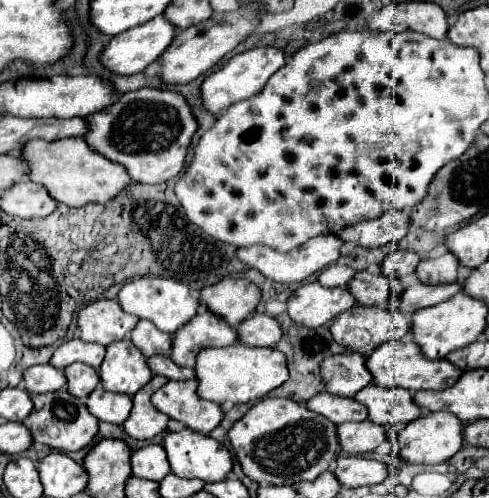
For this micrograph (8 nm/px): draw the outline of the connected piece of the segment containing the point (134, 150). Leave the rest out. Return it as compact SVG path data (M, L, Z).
M156 88L120 94L114 104L90 114L86 122L88 132L84 134L84 140L88 146L110 162L124 166L128 176L142 184L160 184L178 176L184 166L190 140L198 130L182 94Z

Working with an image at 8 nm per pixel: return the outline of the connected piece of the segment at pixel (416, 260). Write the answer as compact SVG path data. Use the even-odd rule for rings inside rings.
M394 250L386 260L382 262L382 270L386 276L394 276L394 280L404 278L416 270L420 264L420 256L412 250Z

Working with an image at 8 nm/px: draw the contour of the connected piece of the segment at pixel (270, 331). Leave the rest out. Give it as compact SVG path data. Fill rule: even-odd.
M258 312L244 320L238 332L240 342L246 346L276 346L284 336L280 322L276 318Z

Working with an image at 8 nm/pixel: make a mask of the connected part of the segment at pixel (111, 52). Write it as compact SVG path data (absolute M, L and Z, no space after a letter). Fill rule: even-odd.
M156 16L156 18L152 18L150 22L146 22L146 24L140 24L140 26L136 26L136 28L130 28L130 30L126 30L126 32L122 32L122 34L116 34L110 42L108 42L108 46L102 50L102 54L100 54L100 64L106 68L106 70L110 70L112 74L118 74L118 76L132 76L132 74L138 74L138 72L142 72L148 64L152 64L166 48L168 48L168 44L172 42L172 38L174 38L174 26L168 22L168 20L164 20L164 16Z

